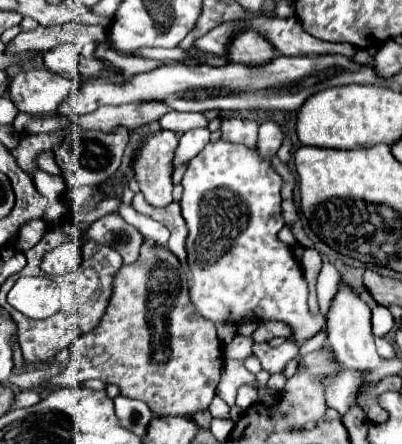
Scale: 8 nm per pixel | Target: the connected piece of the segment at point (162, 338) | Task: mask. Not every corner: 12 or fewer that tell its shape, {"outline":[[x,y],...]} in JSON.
{"outline":[[145,239],[41,387],[117,385],[155,417],[215,397],[223,347]]}

